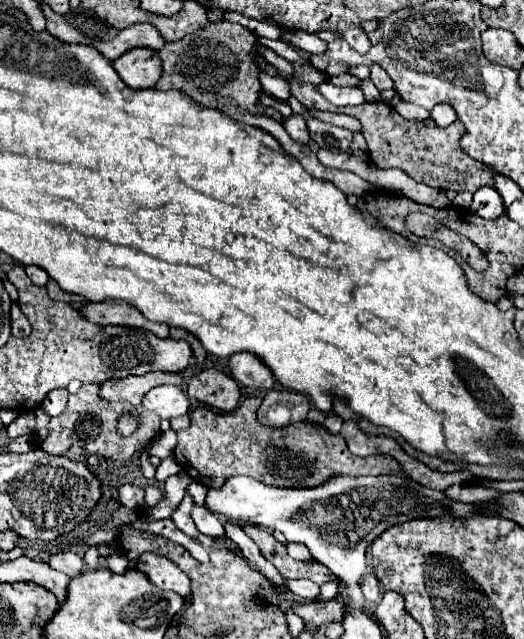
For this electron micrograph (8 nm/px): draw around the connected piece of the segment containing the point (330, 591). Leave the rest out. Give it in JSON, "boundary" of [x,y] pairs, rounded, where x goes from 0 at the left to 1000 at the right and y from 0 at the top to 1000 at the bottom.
{"boundary":[[[630,906],[626,912],[615,915],[611,922],[611,941],[634,941],[645,931],[645,912],[637,906]]]}

